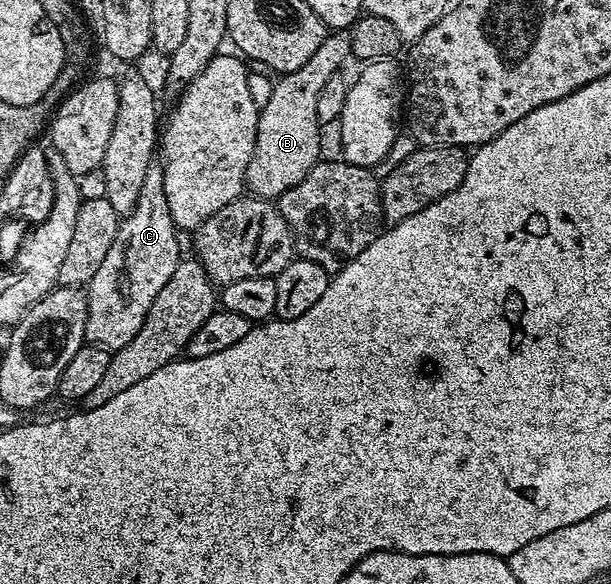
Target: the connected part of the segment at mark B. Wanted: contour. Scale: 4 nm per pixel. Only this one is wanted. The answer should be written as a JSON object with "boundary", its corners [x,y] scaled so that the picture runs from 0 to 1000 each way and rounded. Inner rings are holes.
{"boundary":[[[542,53],[501,108],[493,108],[486,122],[462,127],[450,139],[440,176],[434,176],[434,183],[424,190],[414,272],[408,272],[404,288],[401,317],[416,336],[453,341],[473,327],[473,320],[486,320],[486,313],[506,300],[511,286],[522,281],[522,253],[529,248],[529,235],[522,229],[525,209],[519,204],[519,170],[532,142],[552,130],[560,120],[555,116],[573,98],[573,55]]]}

